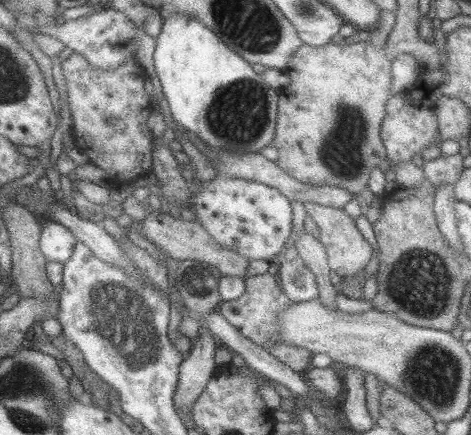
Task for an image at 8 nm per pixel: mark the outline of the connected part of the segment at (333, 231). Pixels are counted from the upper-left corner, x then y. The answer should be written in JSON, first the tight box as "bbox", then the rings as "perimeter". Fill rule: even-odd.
{"bbox":[303,202,373,277],"perimeter":[[[305,202],[303,205],[307,215],[316,222],[319,228],[319,241],[325,246],[333,274],[338,277],[346,277],[350,274],[357,274],[368,266],[368,262],[372,258],[373,248],[358,231],[354,219],[343,208],[322,206],[315,202]]]}

